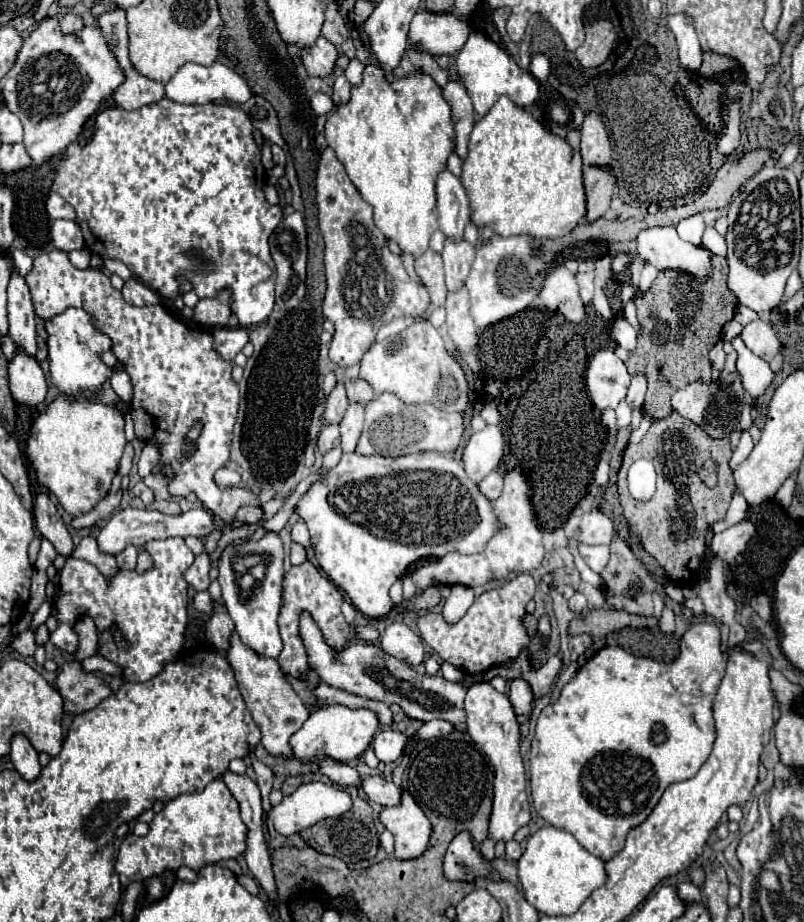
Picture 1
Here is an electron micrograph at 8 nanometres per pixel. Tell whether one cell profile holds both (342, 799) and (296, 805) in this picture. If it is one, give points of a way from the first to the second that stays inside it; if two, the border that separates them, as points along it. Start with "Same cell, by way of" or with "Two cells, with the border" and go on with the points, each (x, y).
Same cell, by way of (299, 803)

